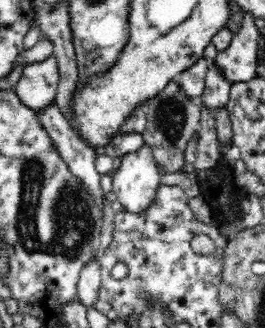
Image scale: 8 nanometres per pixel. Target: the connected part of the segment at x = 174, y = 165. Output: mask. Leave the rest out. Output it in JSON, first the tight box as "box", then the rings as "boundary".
{"box":[142,77,201,173],"boundary":[[[174,77],[167,81],[156,96],[144,102],[143,109],[148,118],[148,125],[142,137],[144,144],[152,150],[160,173],[184,173],[183,167],[186,162],[183,159],[184,150],[187,150],[191,138],[201,129],[199,101],[188,96]]]}

